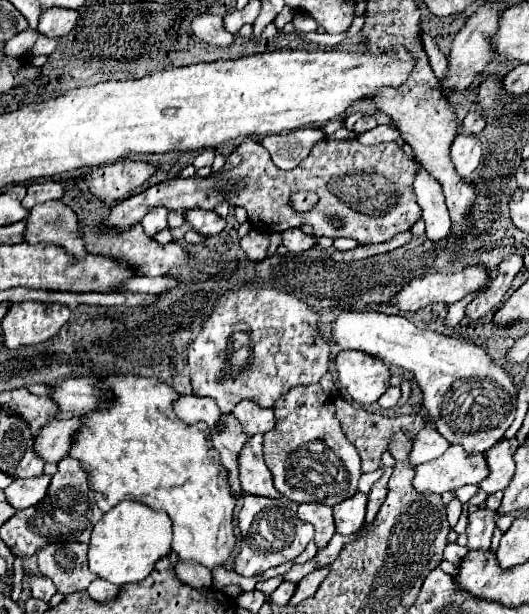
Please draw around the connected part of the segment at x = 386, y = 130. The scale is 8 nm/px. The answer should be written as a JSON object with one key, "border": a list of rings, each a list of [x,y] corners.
{"border":[[[377,126],[367,134],[361,134],[359,140],[363,144],[379,144],[379,142],[397,142],[401,132],[395,126]]]}

